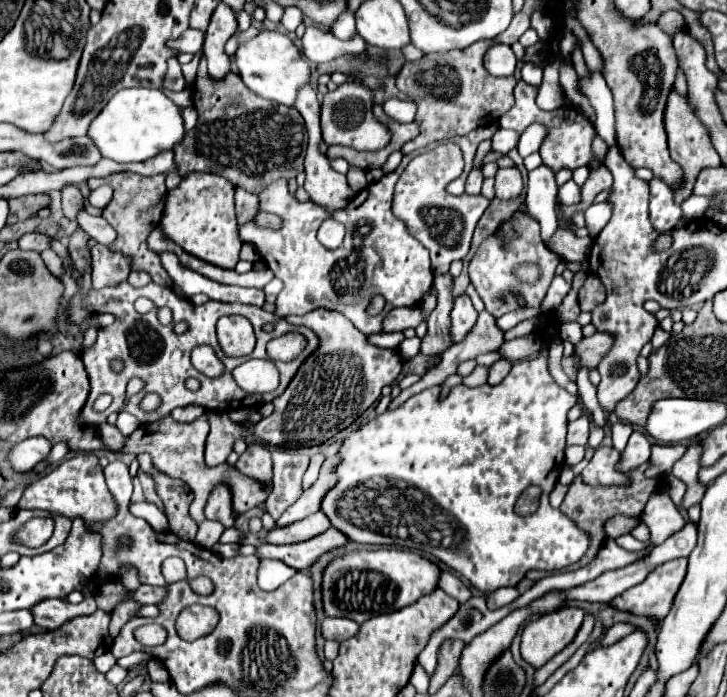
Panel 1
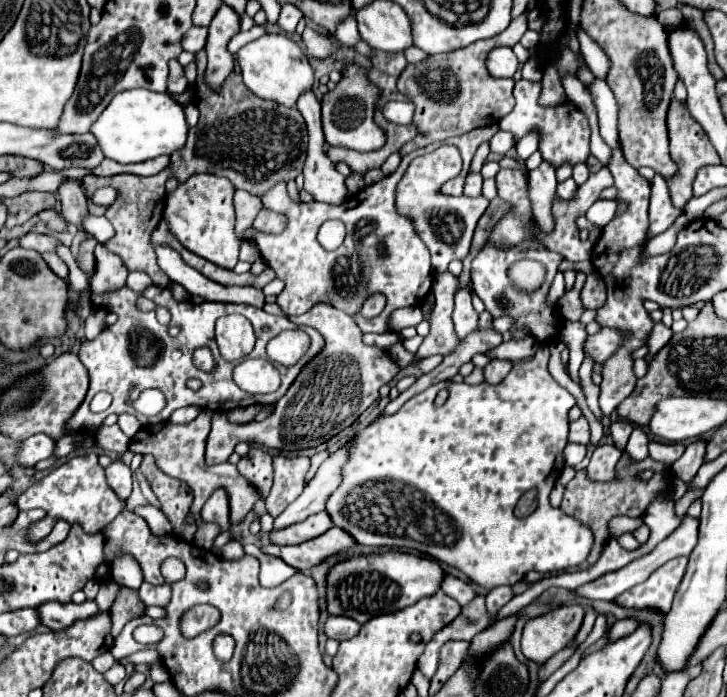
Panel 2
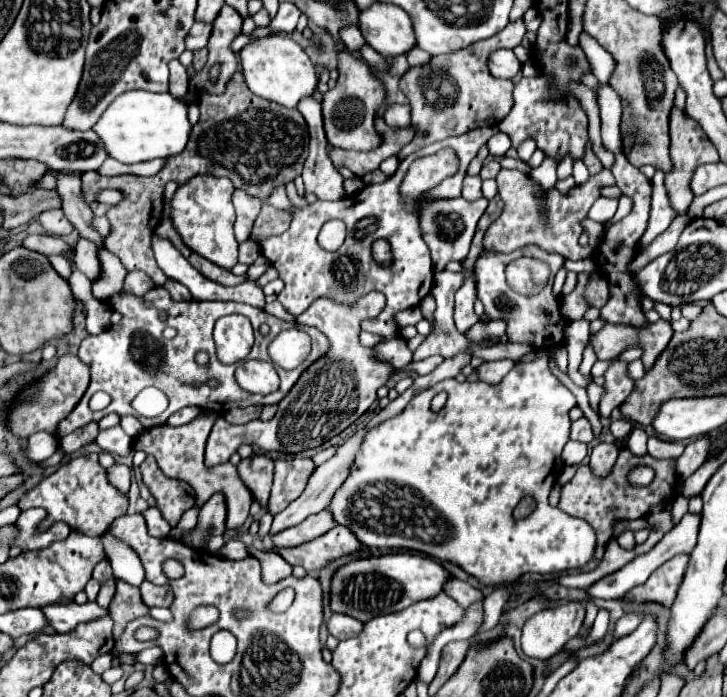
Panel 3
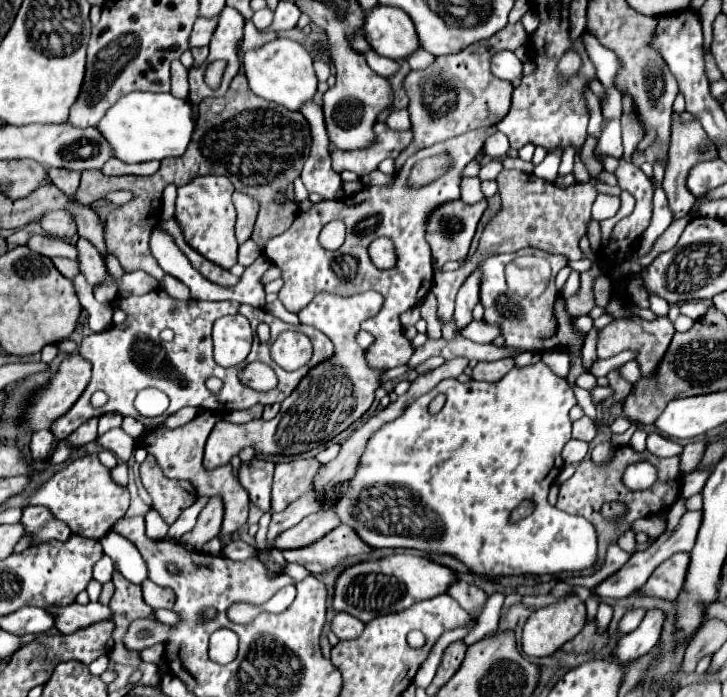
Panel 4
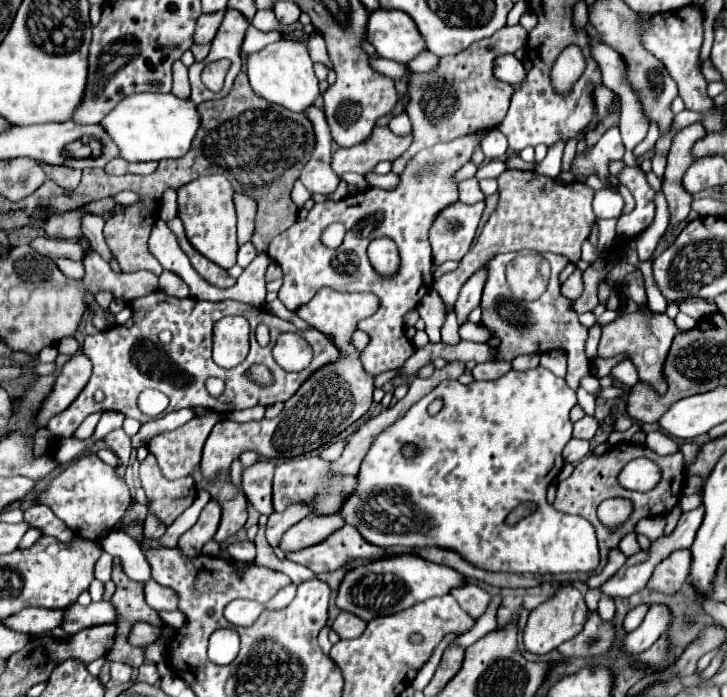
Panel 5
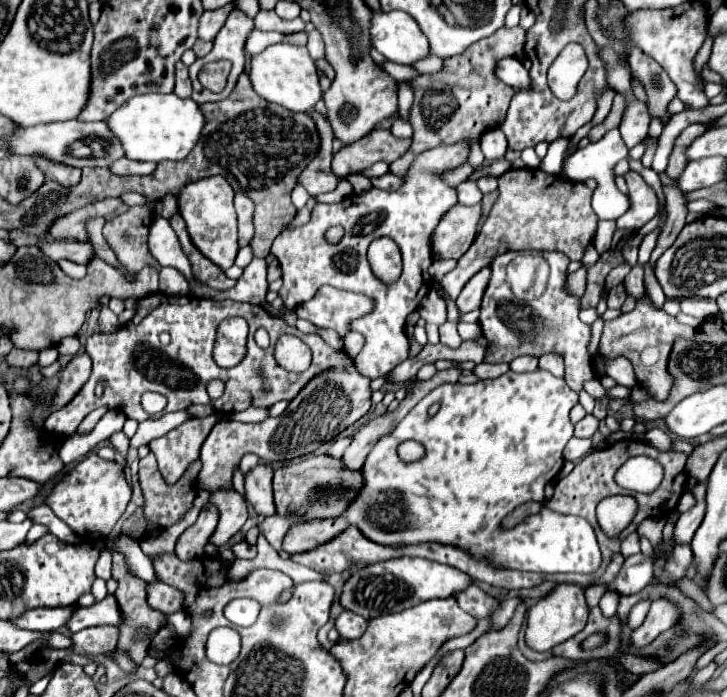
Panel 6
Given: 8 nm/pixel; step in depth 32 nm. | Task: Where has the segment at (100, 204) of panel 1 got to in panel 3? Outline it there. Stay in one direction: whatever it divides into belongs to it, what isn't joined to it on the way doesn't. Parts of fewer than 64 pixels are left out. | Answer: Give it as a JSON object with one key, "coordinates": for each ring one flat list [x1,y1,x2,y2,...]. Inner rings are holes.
{"coordinates":[[104,190,98,198,96,198,96,202,104,202,104,204,118,204,120,200,124,200,124,194,120,194,118,190]]}

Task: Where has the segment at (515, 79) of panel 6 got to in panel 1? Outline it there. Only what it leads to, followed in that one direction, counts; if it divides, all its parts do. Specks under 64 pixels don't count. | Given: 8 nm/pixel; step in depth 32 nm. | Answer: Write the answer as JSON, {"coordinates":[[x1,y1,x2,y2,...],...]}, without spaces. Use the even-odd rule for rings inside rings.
{"coordinates":[[492,46,484,56,484,66,492,76,512,76,516,70,516,56,510,46]]}

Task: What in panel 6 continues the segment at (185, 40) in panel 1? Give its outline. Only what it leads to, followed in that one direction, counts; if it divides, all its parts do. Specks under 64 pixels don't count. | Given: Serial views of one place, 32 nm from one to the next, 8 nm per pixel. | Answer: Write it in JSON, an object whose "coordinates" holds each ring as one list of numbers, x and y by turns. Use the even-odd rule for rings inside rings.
{"coordinates":[[228,2,224,8,212,10,212,12,204,12,200,18,200,28,198,28,198,36,202,40,214,40,216,32,224,26,224,20,228,18,228,12,232,12,236,8,234,2]]}

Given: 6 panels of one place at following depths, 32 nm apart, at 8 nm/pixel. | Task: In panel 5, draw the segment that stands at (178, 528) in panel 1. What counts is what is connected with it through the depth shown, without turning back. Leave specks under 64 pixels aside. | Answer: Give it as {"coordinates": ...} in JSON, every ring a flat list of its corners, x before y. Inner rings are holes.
{"coordinates":[[148,454,142,462,140,462,140,482,142,482,142,488,148,496,148,514,154,514,162,524,170,526,196,498,196,486,194,486,194,478,192,476,186,476,182,480,160,480,160,468,154,460,152,454]]}

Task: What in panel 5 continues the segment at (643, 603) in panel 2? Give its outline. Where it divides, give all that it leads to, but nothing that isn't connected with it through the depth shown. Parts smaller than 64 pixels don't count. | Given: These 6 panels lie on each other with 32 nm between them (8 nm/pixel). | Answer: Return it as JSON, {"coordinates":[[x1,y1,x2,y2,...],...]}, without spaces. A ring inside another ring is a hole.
{"coordinates":[[690,550,672,552,672,556,668,556,668,560,664,560,660,566,656,566,656,570,648,582,648,588,662,590,668,594,680,590,688,578,690,564,692,564]]}

